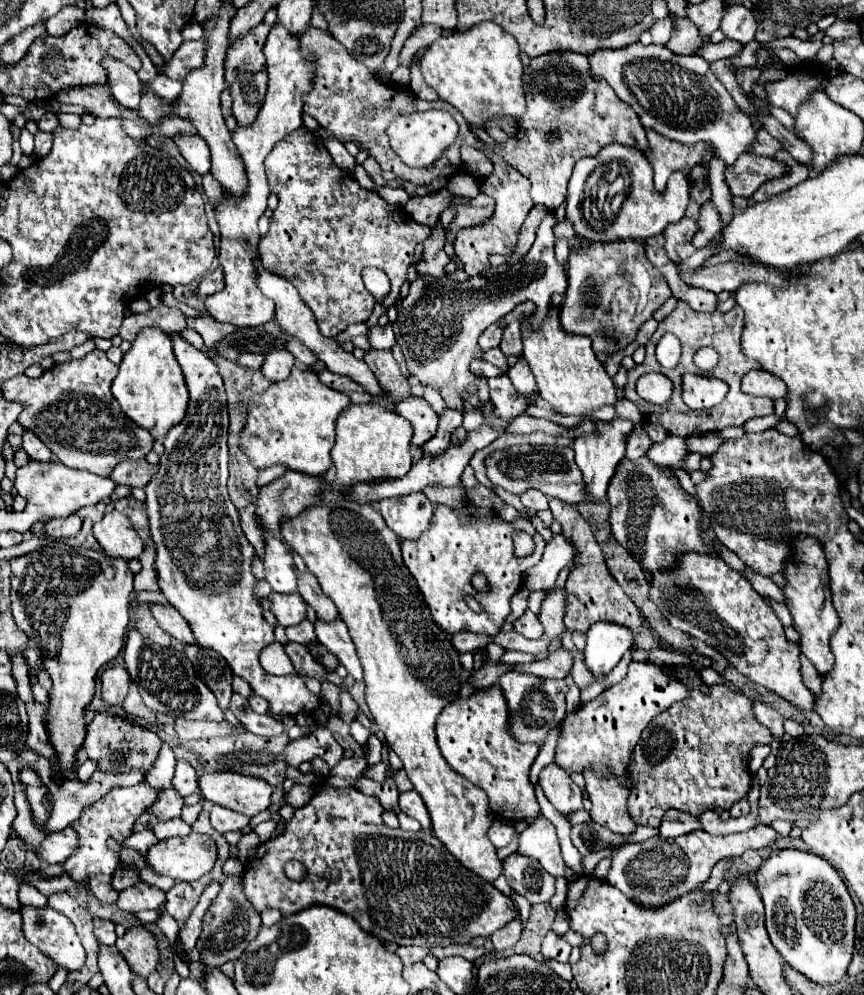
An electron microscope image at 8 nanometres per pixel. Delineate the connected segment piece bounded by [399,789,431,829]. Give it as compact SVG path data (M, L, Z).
M415 789L399 795L399 807L405 815L417 819L423 829L431 829L431 819L427 817L427 807L423 805L423 799L419 797L419 793Z

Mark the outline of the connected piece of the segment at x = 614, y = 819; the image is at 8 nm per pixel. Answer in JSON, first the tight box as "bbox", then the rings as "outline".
{"bbox":[583,769,635,833],"outline":[[[591,769],[583,771],[585,777],[585,791],[589,801],[593,803],[591,807],[591,819],[607,829],[611,829],[613,833],[633,833],[635,823],[631,821],[629,813],[627,813],[627,795],[629,789],[623,787],[617,777],[601,777],[597,773],[593,773]]]}

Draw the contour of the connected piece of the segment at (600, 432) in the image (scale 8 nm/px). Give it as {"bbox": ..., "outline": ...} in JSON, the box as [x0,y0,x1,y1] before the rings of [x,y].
{"bbox":[573,417,633,503],"outline":[[[615,417],[609,423],[599,421],[595,435],[581,435],[575,439],[575,443],[573,443],[575,463],[583,473],[587,503],[603,503],[607,499],[607,485],[609,485],[611,477],[615,475],[617,465],[625,457],[625,435],[631,433],[631,429],[633,429],[631,421]]]}

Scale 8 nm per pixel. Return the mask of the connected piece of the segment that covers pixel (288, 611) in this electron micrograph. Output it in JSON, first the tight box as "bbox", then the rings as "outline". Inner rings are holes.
{"bbox":[271,593,307,627],"outline":[[[271,593],[271,611],[279,619],[283,627],[293,627],[299,625],[303,619],[307,619],[307,603],[299,593]]]}

